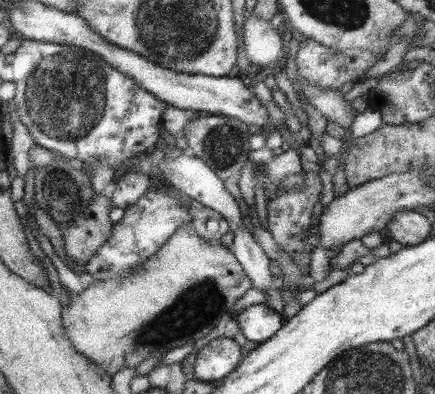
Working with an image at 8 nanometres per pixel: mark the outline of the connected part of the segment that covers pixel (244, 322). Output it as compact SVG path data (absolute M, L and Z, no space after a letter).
M252 304L234 314L233 318L243 337L253 343L269 340L284 322L283 317L266 304Z

